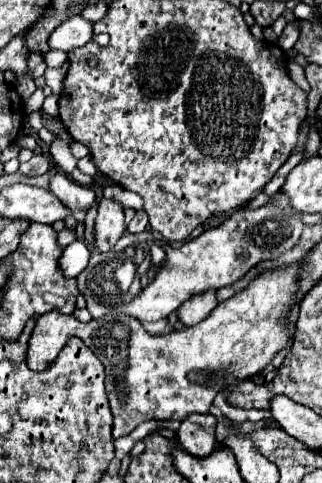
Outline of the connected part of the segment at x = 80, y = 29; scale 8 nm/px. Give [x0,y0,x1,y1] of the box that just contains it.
[48,16,94,52]

